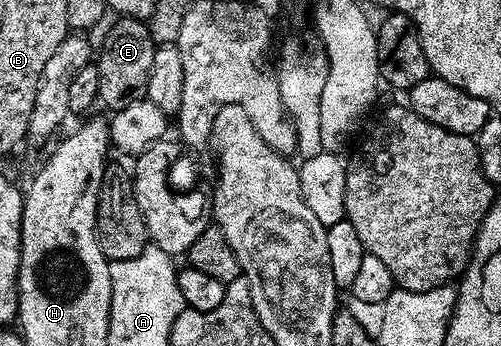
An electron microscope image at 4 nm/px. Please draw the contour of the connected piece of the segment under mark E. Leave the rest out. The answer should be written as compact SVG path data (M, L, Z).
M119 17L111 32L103 39L103 48L97 51L99 68L99 103L114 113L131 102L142 100L147 94L149 69L153 67L156 44L146 22L141 19Z

